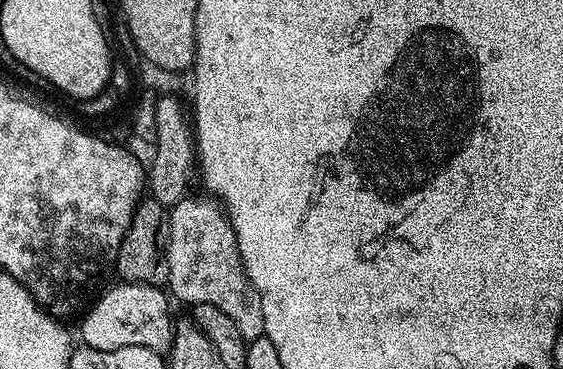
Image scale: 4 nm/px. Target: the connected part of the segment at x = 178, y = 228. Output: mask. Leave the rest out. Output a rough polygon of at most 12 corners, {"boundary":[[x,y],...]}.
{"boundary":[[214,200],[167,214],[166,288],[264,336],[261,299]]}

